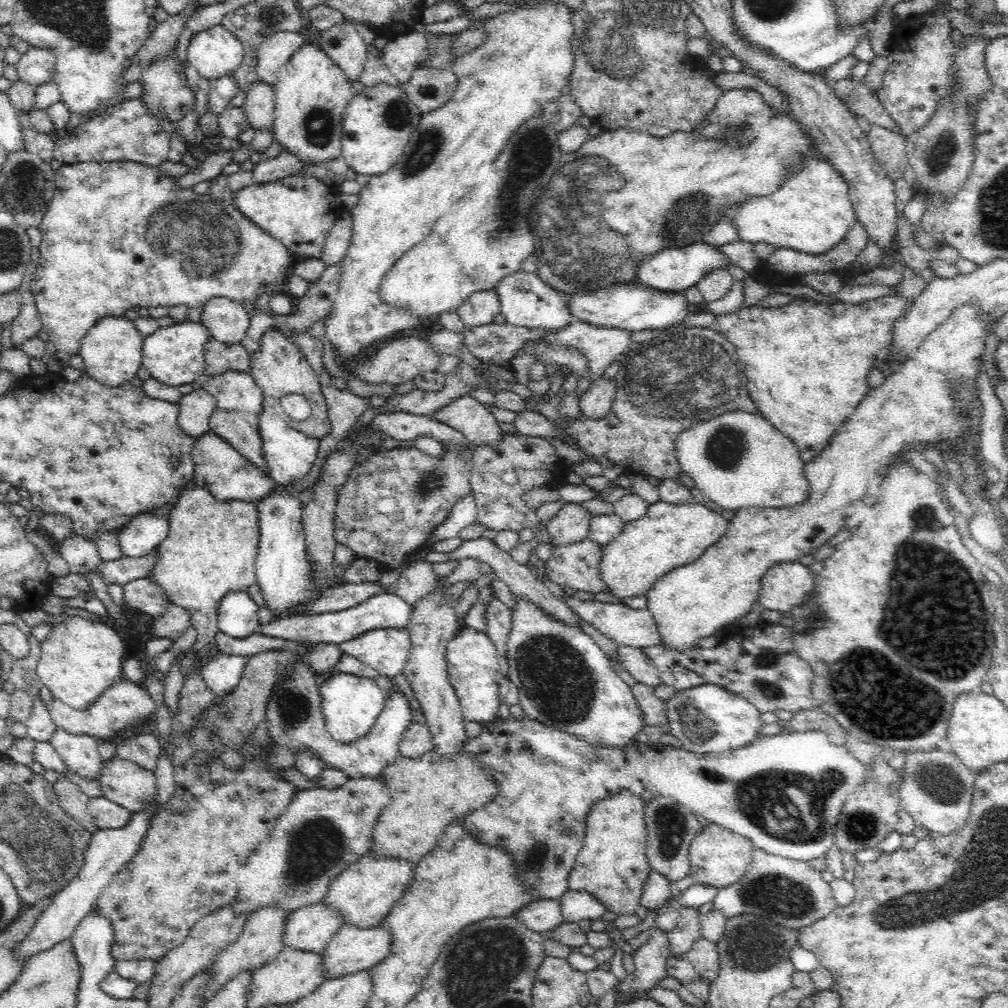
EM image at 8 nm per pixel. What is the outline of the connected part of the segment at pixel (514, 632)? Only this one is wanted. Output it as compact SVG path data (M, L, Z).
M512 592L512 596L516 601L516 606L510 610L510 623L512 623L512 630L509 631L508 640L506 642L508 647L507 660L509 662L509 679L517 686L519 694L519 705L523 708L524 712L528 715L528 718L540 718L540 722L550 723L554 725L556 730L570 731L572 735L579 736L582 740L587 740L591 744L603 744L612 748L623 748L631 743L634 738L638 737L639 730L644 728L643 711L639 703L635 701L635 695L632 694L631 688L616 675L612 666L609 665L608 659L600 652L600 647L594 643L592 638L584 633L580 627L568 626L564 624L559 618L555 618L554 614L551 614L545 608L540 607L540 604L536 604L531 600L531 596L524 594L515 594Z

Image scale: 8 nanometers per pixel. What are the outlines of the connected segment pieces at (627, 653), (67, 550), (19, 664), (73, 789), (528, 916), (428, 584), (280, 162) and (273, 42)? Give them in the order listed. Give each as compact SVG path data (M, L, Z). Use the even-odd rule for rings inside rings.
M618 644L618 654L624 664L624 670L644 686L660 685L660 677L653 662L645 656L641 649Z
M74 535L61 543L60 554L66 560L70 572L83 575L92 572L103 562L96 544Z
M32 635L27 637L29 640L29 654L26 658L15 660L9 680L16 689L25 690L30 696L39 696L42 681L36 672L38 660L41 654L41 642Z
M60 775L52 786L56 791L58 805L73 819L76 819L76 822L80 822L88 832L96 832L98 827L94 817L89 813L91 798L83 793L78 785L64 778L63 775Z
M534 900L516 912L514 917L523 921L528 930L540 934L558 928L563 922L562 906L558 900Z
M418 560L416 564L400 573L393 594L412 607L418 599L422 598L422 596L428 596L432 592L435 578L432 563Z
M281 151L274 158L262 158L259 163L256 163L252 173L252 182L254 185L274 182L284 177L289 177L300 170L304 170L304 165L297 162L297 158L292 156L292 153Z
M274 32L260 44L257 54L256 72L264 83L273 85L279 76L280 68L291 61L296 50L304 46L300 33Z

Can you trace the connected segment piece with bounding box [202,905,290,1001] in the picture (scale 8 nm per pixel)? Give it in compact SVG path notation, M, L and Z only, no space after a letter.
M269 905L261 907L260 910L248 916L235 942L232 942L214 958L211 967L215 970L215 982L208 989L202 990L205 994L204 1001L212 999L220 988L242 971L260 969L277 957L284 948L284 933L289 915L284 907Z

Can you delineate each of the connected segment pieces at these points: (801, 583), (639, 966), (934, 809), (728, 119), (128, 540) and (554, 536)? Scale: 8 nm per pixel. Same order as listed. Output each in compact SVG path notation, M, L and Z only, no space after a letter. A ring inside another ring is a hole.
M797 561L779 562L762 577L758 603L765 610L788 614L803 604L814 586L815 574L808 567Z
M650 928L649 942L636 949L634 954L634 973L628 975L624 982L618 982L618 997L641 995L644 992L657 987L659 981L668 976L666 962L670 956L669 939L666 931L658 928Z
M938 748L932 751L905 751L905 769L901 770L902 783L899 789L900 808L908 812L916 824L926 826L930 833L952 834L964 826L971 814L975 779L970 773L971 770L953 752L944 753Z
M732 89L721 93L716 106L702 118L700 124L694 128L693 134L701 140L716 140L733 145L733 148L736 148L737 144L737 148L742 149L755 140L760 127L774 120L773 107L762 100L758 89Z
M138 512L119 532L124 557L140 558L150 554L169 534L167 515Z
M568 503L547 523L548 543L578 542L586 539L593 515L580 504Z

